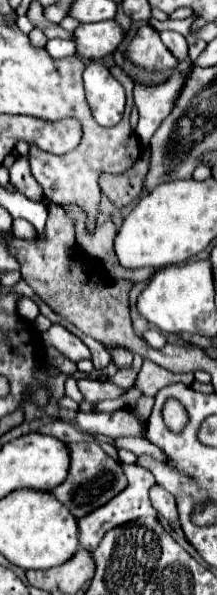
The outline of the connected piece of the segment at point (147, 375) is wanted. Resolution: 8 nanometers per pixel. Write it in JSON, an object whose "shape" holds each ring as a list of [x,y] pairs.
{"shape":[[[144,361],[142,369],[138,373],[138,379],[136,379],[136,387],[140,387],[144,395],[154,397],[166,385],[172,385],[172,383],[190,385],[192,381],[194,381],[194,375],[192,373],[172,373],[172,371],[160,369],[152,361]]]}

